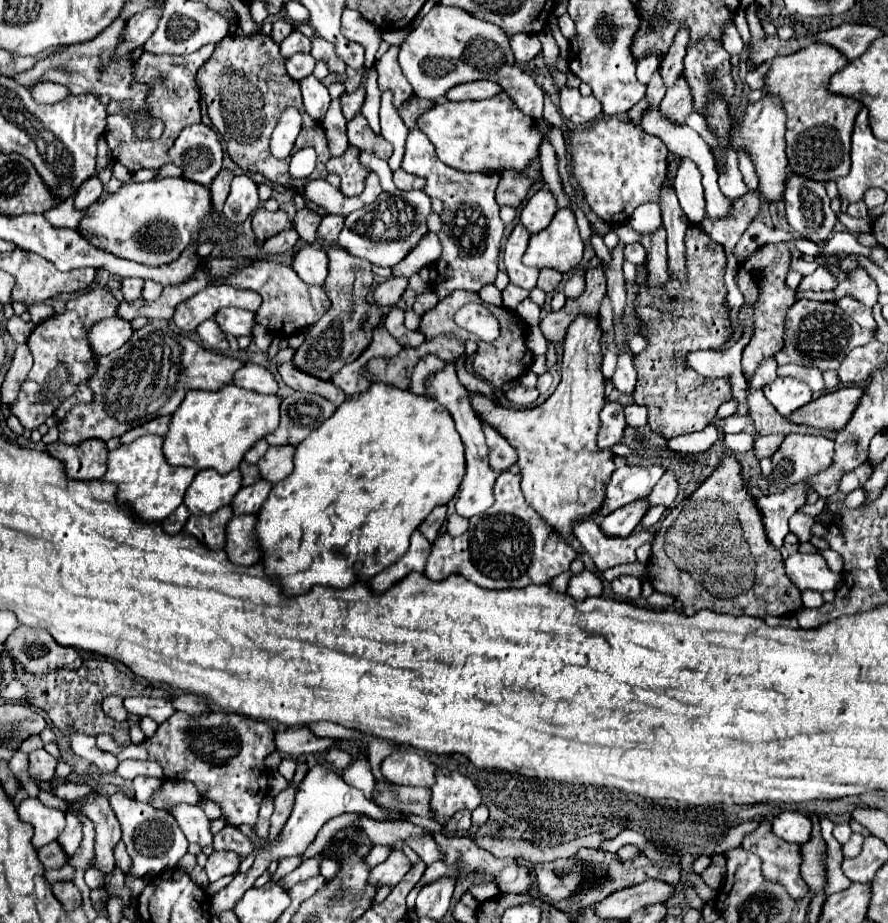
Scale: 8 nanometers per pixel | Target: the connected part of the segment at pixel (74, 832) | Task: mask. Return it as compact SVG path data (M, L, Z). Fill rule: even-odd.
M66 813L66 829L58 837L58 843L64 847L66 855L72 857L82 841L82 821L74 813Z

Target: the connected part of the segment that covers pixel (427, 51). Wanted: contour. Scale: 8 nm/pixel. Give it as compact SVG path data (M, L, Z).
M432 7L432 11L424 15L420 25L410 33L406 43L402 43L398 61L414 89L414 95L418 97L440 101L444 99L446 91L456 85L490 79L502 85L502 89L514 99L522 113L534 119L542 117L544 91L534 83L528 73L524 73L516 65L510 41L506 39L504 31L500 27L494 27L494 23L480 21L458 7Z

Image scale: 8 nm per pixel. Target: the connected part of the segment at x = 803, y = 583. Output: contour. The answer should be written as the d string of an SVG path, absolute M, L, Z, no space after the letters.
M800 551L792 553L786 561L786 575L790 581L802 591L802 589L814 589L814 591L826 591L836 589L842 581L838 575L834 575L822 555L804 555Z

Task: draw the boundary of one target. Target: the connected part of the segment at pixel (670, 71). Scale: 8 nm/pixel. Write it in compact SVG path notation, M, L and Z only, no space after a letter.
M680 29L678 35L674 37L674 45L670 47L668 55L662 59L660 71L662 71L662 79L666 83L666 87L674 87L674 83L678 83L678 75L682 75L682 61L686 55L686 45L688 45L688 31Z

